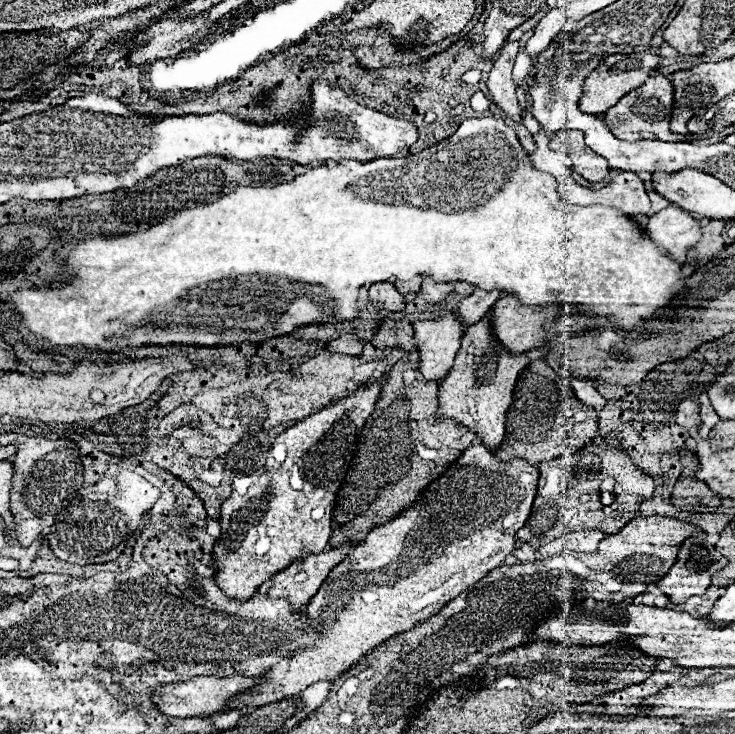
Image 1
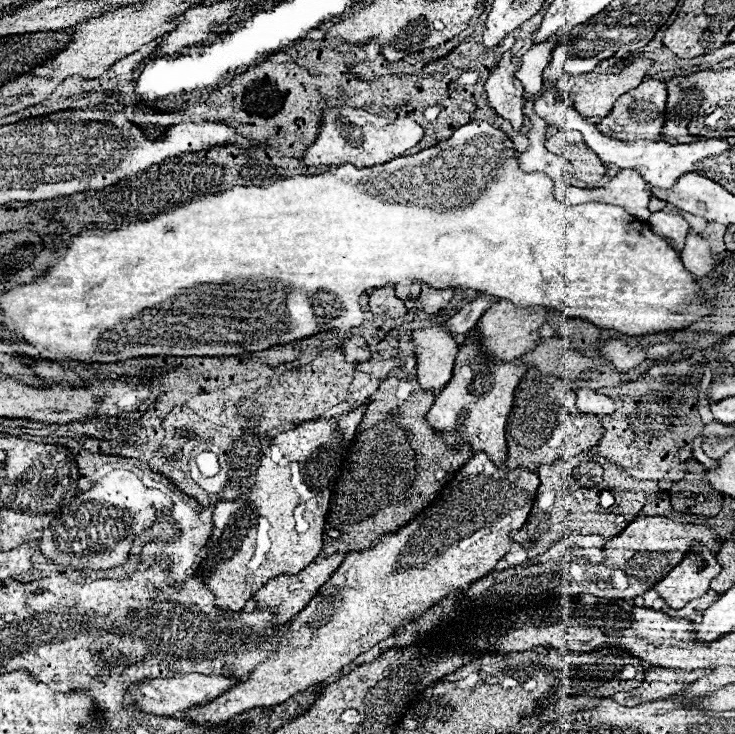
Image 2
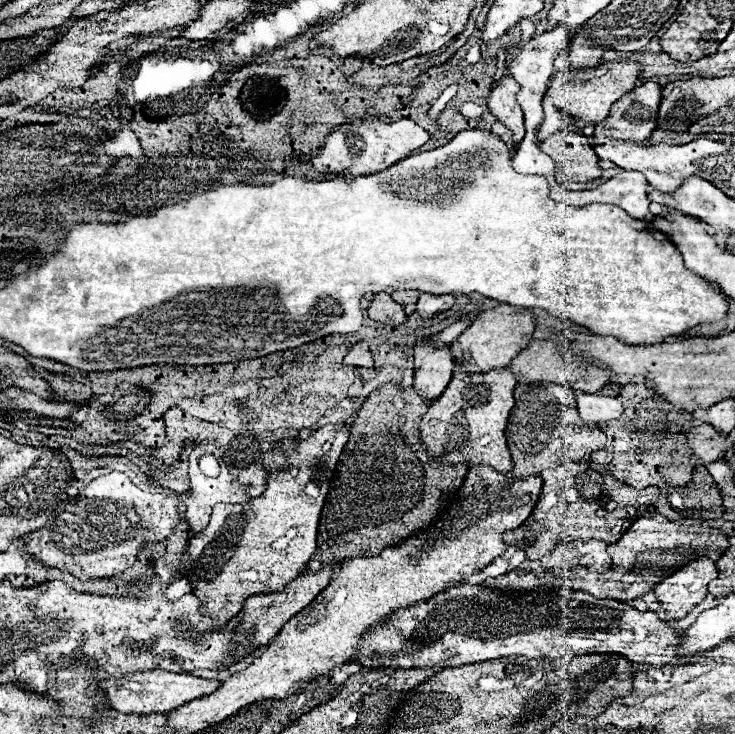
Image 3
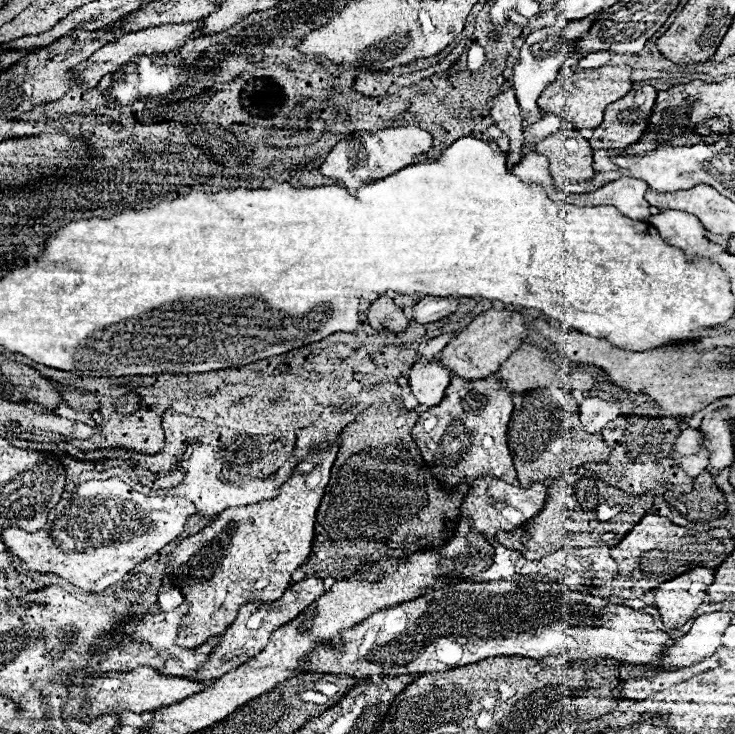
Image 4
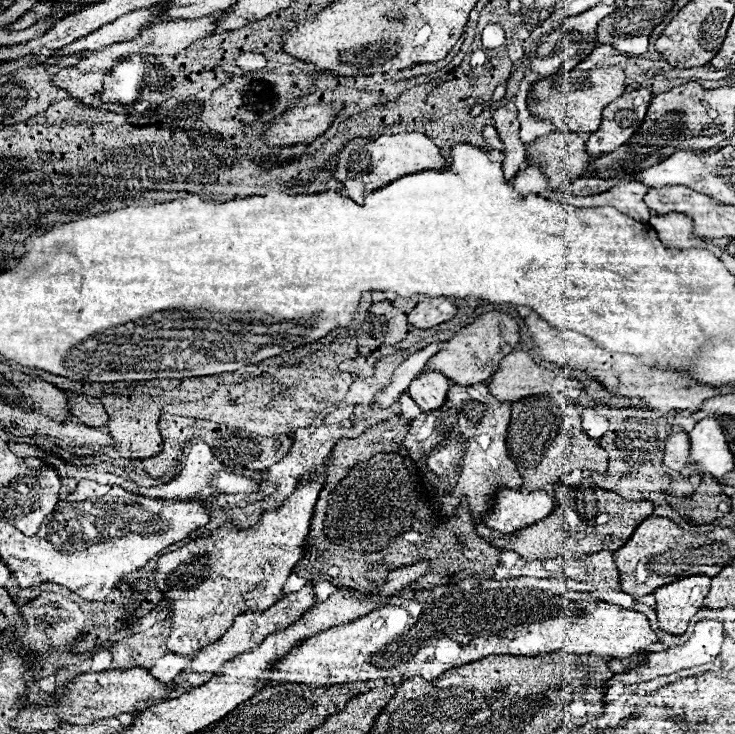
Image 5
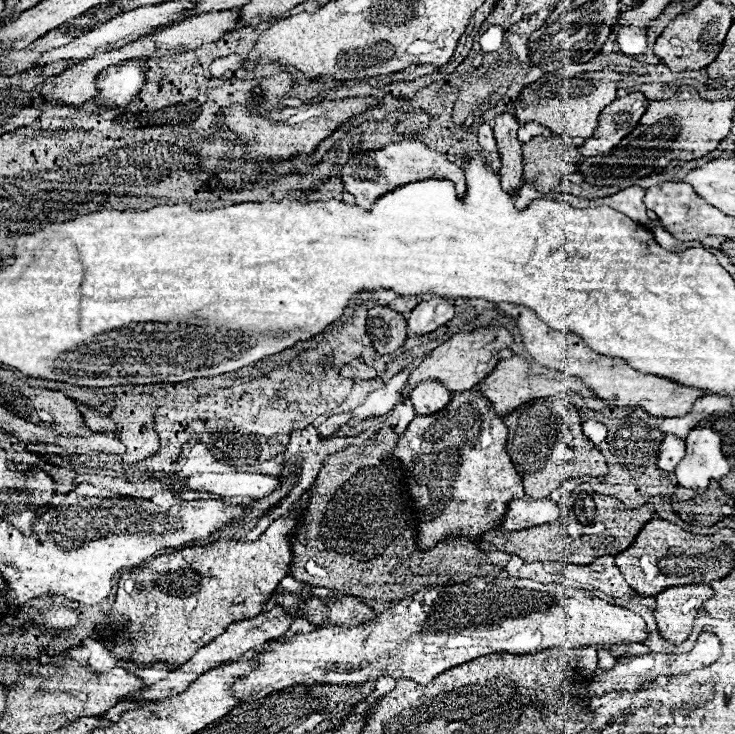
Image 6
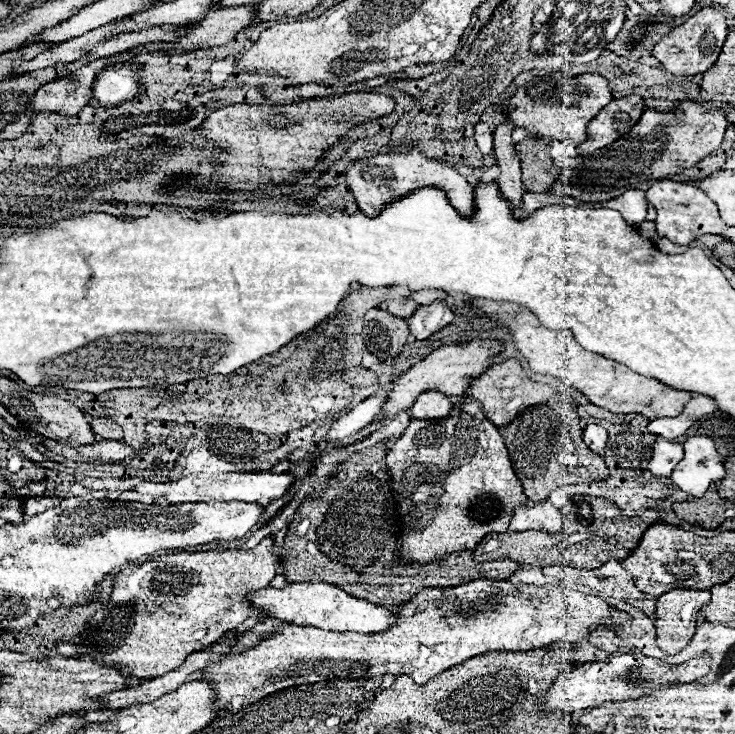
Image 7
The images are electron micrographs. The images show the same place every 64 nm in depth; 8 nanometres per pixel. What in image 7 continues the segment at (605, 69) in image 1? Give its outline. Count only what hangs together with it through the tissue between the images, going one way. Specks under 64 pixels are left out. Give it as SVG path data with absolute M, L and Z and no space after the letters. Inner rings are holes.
M546 74L530 80L526 86L520 86L510 98L504 114L512 118L518 128L526 128L532 134L540 134L550 140L574 140L584 142L588 124L594 114L602 110L612 98L608 80L600 74L582 74L582 76L558 76Z

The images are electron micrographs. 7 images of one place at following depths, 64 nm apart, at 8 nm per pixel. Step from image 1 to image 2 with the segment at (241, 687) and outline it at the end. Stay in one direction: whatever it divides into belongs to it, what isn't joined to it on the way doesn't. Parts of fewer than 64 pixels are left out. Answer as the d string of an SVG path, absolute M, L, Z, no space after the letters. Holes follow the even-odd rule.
M182 674L176 678L152 678L146 680L132 690L128 690L124 704L136 704L142 712L150 712L156 716L178 716L194 706L206 706L206 702L224 694L228 686L238 684L240 678L234 676L206 676L206 674Z

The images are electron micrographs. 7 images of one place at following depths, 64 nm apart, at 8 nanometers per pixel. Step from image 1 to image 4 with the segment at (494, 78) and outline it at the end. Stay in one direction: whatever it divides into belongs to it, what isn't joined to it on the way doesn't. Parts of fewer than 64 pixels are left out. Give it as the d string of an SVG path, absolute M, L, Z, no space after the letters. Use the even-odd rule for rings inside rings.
M514 86L508 88L508 90L502 90L502 92L498 92L498 94L494 96L490 114L492 114L492 118L496 120L496 124L502 128L502 132L510 138L508 166L512 168L516 162L520 162L522 144L524 144L520 106L516 104L516 90L514 90Z

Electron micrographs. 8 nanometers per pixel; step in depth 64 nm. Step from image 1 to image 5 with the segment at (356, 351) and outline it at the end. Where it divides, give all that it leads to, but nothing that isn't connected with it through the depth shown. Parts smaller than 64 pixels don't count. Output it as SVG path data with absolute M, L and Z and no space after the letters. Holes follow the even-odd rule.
M360 354L356 358L350 358L350 360L342 362L340 370L350 372L350 374L358 374L358 376L372 376L374 374L374 366L370 366L366 356L360 356Z

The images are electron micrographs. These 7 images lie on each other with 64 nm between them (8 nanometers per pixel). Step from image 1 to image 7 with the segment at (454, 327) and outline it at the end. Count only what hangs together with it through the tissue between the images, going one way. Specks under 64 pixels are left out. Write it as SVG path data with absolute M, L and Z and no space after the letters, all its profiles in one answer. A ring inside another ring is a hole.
M434 390L418 394L416 402L412 404L412 418L418 420L432 420L432 418L446 418L450 416L452 400L446 394L438 394Z

